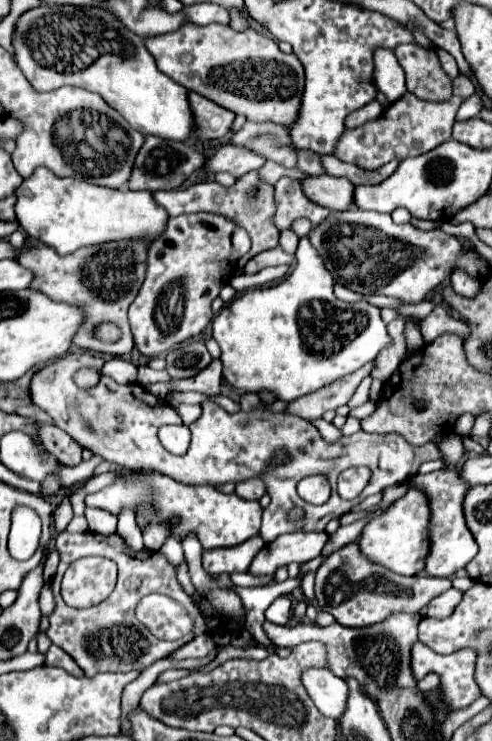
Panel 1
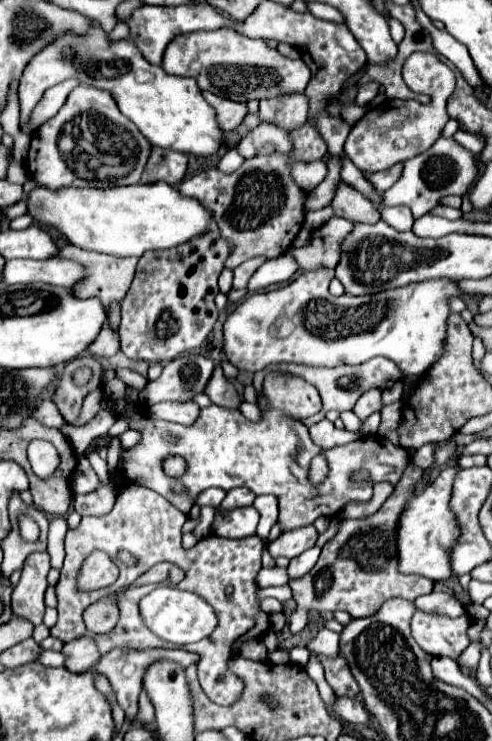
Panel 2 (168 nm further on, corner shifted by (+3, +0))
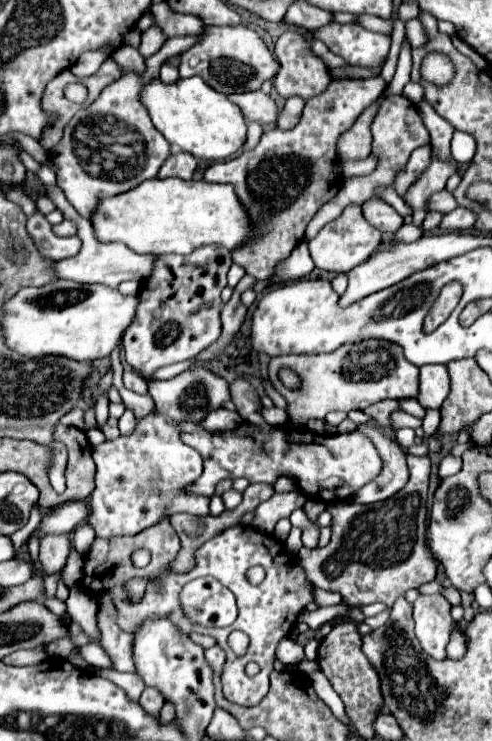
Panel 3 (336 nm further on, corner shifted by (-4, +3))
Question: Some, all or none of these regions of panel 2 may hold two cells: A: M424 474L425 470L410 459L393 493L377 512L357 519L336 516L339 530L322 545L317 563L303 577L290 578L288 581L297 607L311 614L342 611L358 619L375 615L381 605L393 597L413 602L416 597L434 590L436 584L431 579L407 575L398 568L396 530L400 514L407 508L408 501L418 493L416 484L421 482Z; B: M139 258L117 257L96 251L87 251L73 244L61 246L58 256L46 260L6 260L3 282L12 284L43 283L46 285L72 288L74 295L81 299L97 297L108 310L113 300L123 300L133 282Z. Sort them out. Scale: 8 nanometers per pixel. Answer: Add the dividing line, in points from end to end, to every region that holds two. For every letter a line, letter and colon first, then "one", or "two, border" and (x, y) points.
A: one
B: two, border (58, 256), (76, 260), (85, 269), (85, 275), (72, 288)

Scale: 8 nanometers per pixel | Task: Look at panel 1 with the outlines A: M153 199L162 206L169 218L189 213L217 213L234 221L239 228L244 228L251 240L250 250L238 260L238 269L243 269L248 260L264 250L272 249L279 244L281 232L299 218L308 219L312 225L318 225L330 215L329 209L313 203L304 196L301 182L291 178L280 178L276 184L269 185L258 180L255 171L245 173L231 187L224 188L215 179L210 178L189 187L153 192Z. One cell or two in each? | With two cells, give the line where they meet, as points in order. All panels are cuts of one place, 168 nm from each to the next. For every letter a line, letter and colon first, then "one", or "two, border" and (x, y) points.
A: two, border (273, 185), (275, 208), (271, 214), (271, 221), (280, 232)

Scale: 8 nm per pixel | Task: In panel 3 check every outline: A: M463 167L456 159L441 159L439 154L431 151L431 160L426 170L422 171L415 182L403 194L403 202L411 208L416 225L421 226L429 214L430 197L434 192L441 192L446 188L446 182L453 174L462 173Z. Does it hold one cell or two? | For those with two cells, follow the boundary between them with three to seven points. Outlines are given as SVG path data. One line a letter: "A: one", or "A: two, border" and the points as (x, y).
A: one

